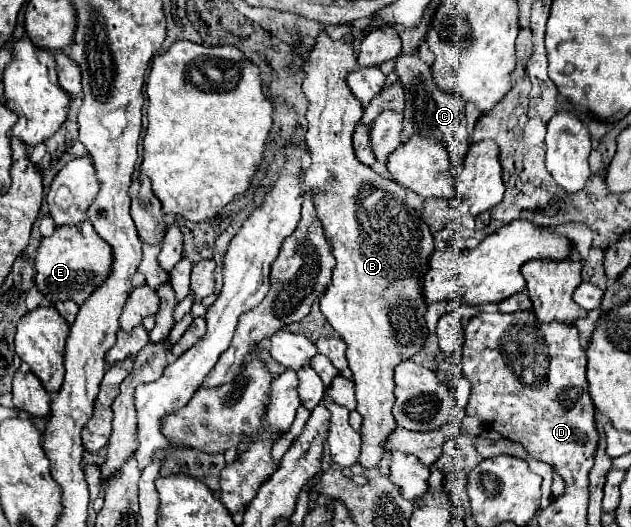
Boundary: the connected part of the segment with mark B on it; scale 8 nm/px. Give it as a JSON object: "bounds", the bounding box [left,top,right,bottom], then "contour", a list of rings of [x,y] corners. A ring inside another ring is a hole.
{"bounds":[303,30,433,468],"contour":[[[325,30],[319,32],[317,44],[309,54],[309,62],[305,66],[305,82],[303,92],[309,100],[307,120],[309,130],[305,142],[311,150],[311,168],[305,172],[303,184],[305,190],[315,192],[315,208],[317,216],[323,222],[325,234],[333,244],[333,256],[337,266],[333,268],[333,280],[321,298],[321,312],[327,322],[335,328],[335,332],[347,344],[347,360],[349,368],[355,376],[355,394],[357,394],[357,412],[363,416],[361,436],[363,448],[359,456],[359,464],[363,468],[377,468],[381,458],[385,456],[387,440],[395,432],[397,422],[393,418],[395,404],[395,380],[393,370],[399,362],[413,358],[423,350],[429,330],[425,326],[425,302],[421,296],[421,276],[427,268],[427,258],[433,252],[433,236],[427,224],[419,218],[417,210],[411,208],[405,200],[405,188],[393,180],[383,178],[373,168],[361,164],[355,158],[351,136],[353,130],[363,116],[363,104],[353,96],[351,88],[347,88],[347,74],[357,66],[357,56],[353,50],[353,34],[347,32],[343,38],[333,40]]]}

